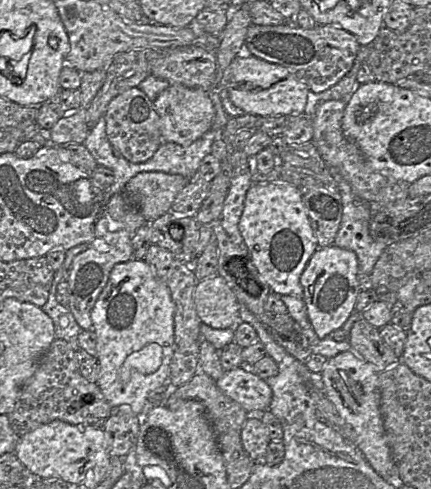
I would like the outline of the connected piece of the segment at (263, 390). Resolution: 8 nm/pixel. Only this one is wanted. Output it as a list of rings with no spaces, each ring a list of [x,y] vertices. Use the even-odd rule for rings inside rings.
[[[243,365],[225,371],[215,383],[225,395],[240,404],[250,415],[259,415],[269,408],[272,390],[250,367]]]

